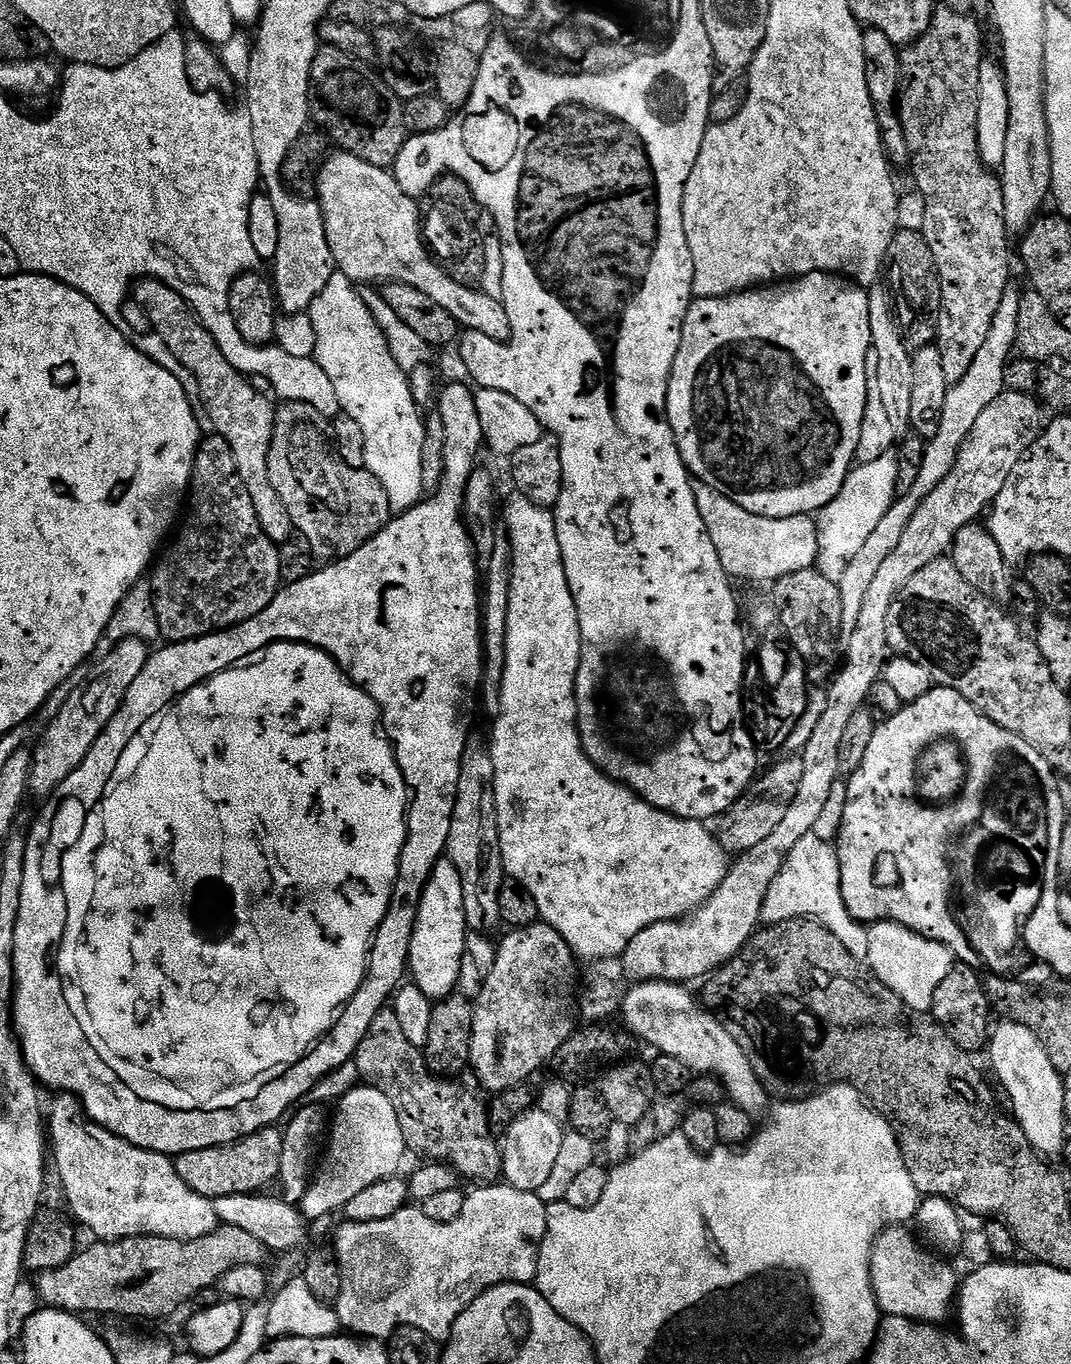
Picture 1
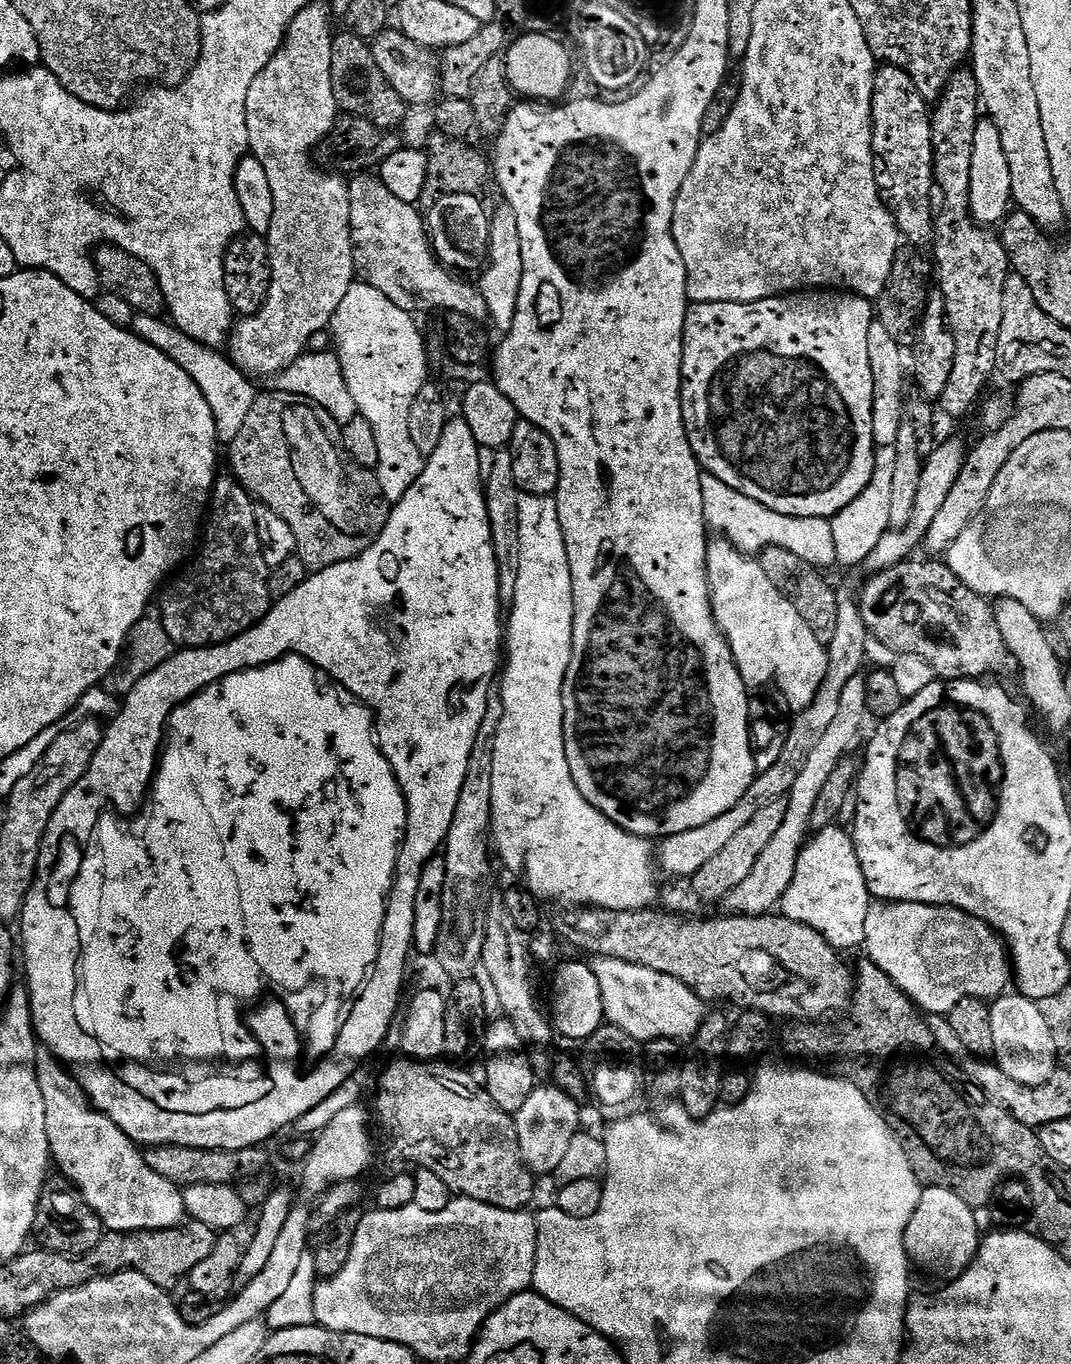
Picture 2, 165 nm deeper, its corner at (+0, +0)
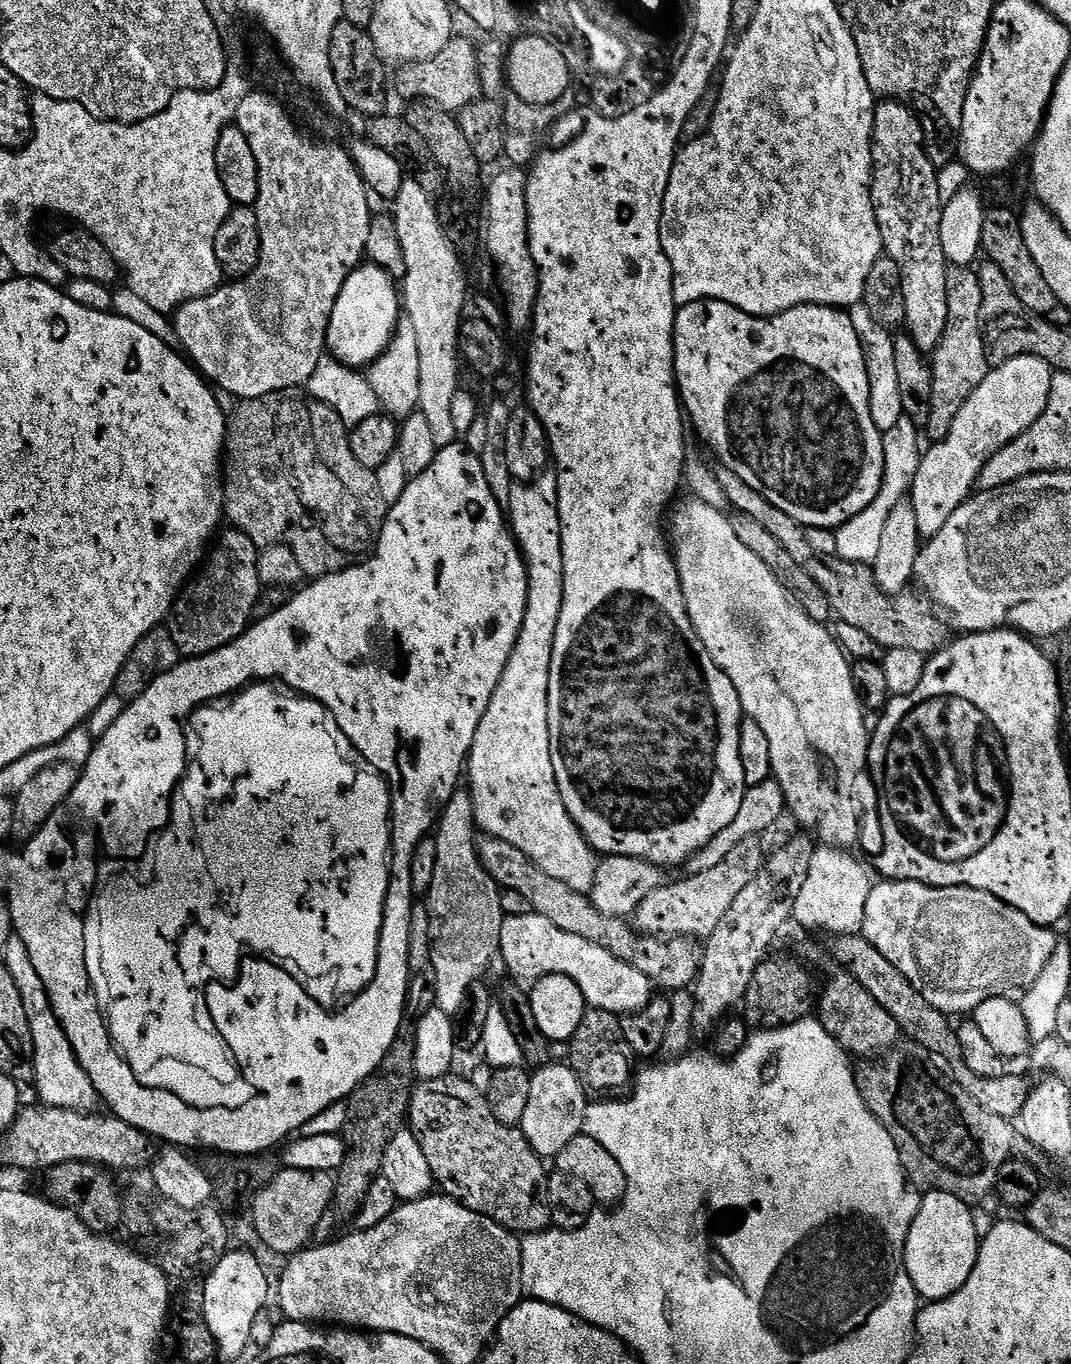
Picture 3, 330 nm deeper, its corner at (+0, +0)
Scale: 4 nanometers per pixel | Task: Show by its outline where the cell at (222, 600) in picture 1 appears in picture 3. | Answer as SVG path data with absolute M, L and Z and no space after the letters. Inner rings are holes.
M235 530L227 531L219 533L210 555L172 605L172 614L166 627L174 638L181 657L210 654L243 636L253 623L252 611L262 587L258 578L260 553L246 534Z

